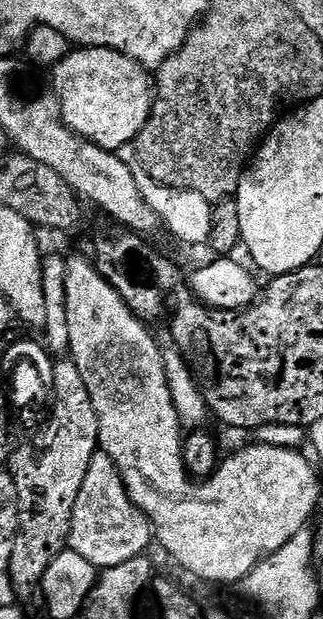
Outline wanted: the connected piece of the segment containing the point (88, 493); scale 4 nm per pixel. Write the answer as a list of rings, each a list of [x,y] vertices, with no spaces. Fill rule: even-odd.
[[[96,451],[93,461],[89,461],[89,473],[85,473],[85,481],[81,485],[81,493],[77,493],[77,501],[73,505],[73,521],[71,522],[71,532],[67,538],[70,550],[81,553],[81,557],[85,557],[85,561],[89,561],[97,569],[106,569],[113,565],[122,565],[125,561],[133,561],[133,557],[144,554],[148,549],[147,546],[153,543],[153,528],[151,523],[145,517],[145,513],[141,509],[135,507],[135,503],[129,497],[129,493],[125,489],[123,484],[123,478],[121,473],[117,469],[117,465],[113,462],[110,457],[103,451]]]

